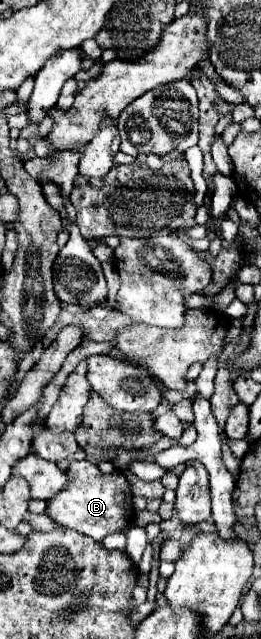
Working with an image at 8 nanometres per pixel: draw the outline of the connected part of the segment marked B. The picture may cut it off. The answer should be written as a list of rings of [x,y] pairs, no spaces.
[[[71,461],[71,465],[67,467],[67,477],[67,487],[47,501],[47,515],[57,525],[75,529],[83,535],[93,537],[95,541],[103,541],[103,537],[107,537],[109,533],[127,529],[133,517],[133,497],[129,483],[125,475],[121,475],[121,471],[105,475],[91,461]]]

